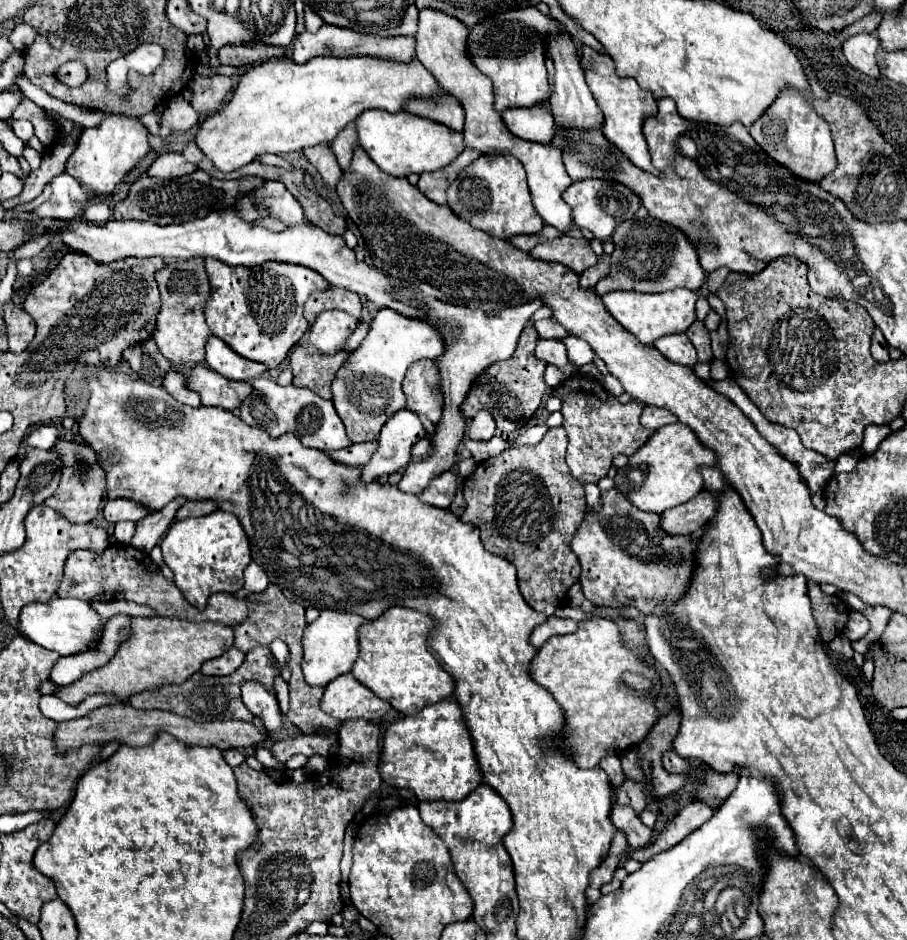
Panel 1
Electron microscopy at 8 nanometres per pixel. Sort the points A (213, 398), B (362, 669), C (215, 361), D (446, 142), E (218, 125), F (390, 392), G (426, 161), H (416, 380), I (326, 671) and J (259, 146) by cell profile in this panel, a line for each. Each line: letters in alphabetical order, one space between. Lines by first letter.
A
B
C
D G
E J
F
H
I

